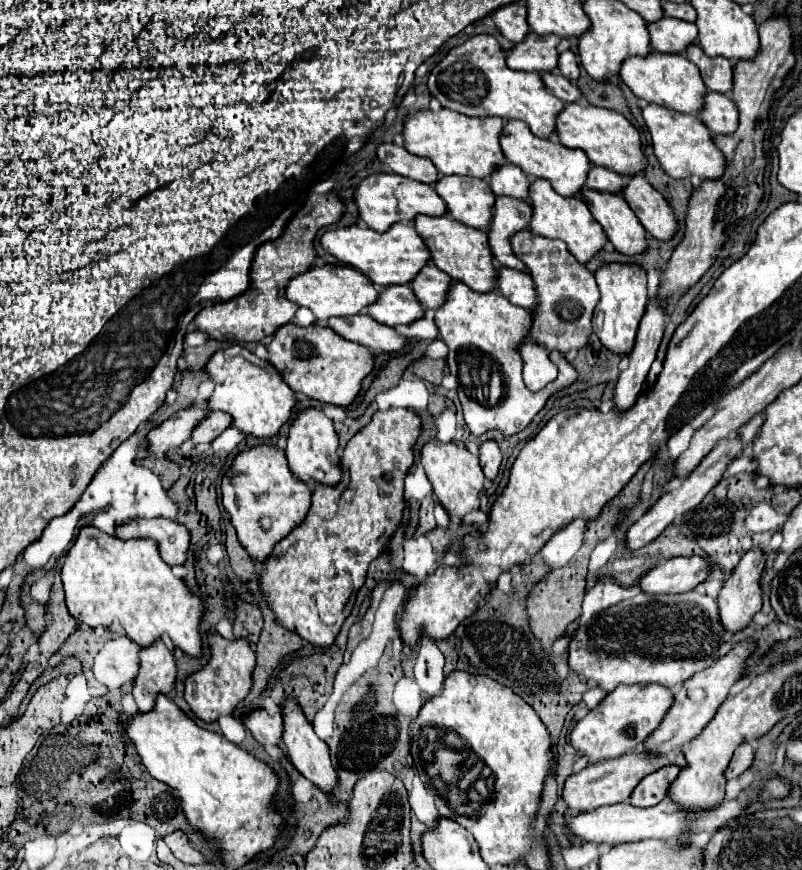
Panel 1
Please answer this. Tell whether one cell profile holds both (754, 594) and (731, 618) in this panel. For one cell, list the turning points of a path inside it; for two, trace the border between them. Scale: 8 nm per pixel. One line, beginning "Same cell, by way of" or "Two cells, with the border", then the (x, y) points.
Same cell, by way of (743, 600)

